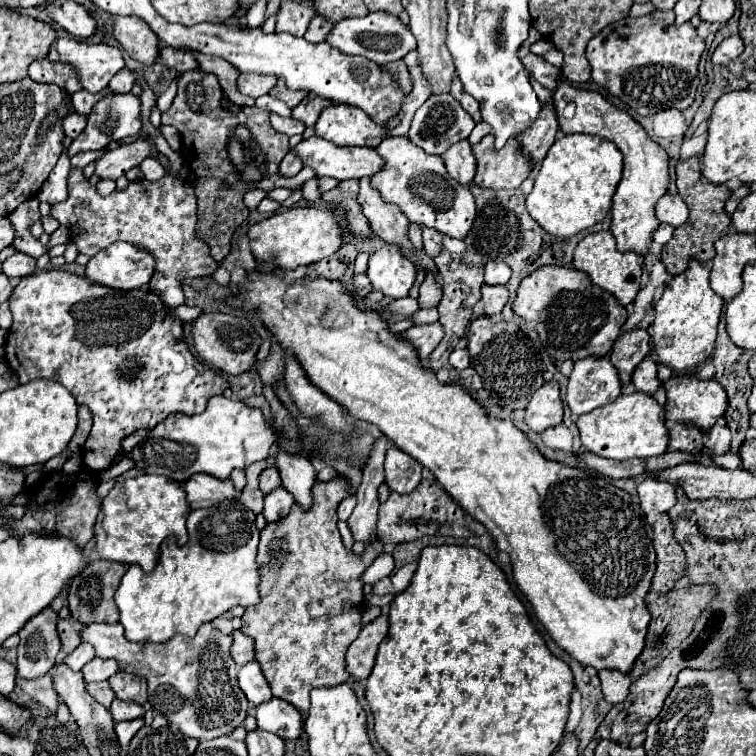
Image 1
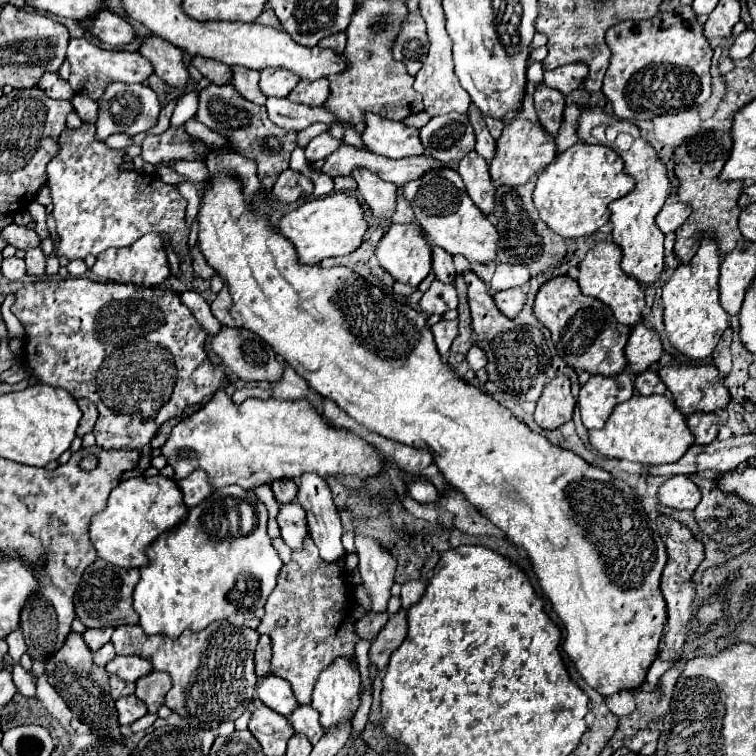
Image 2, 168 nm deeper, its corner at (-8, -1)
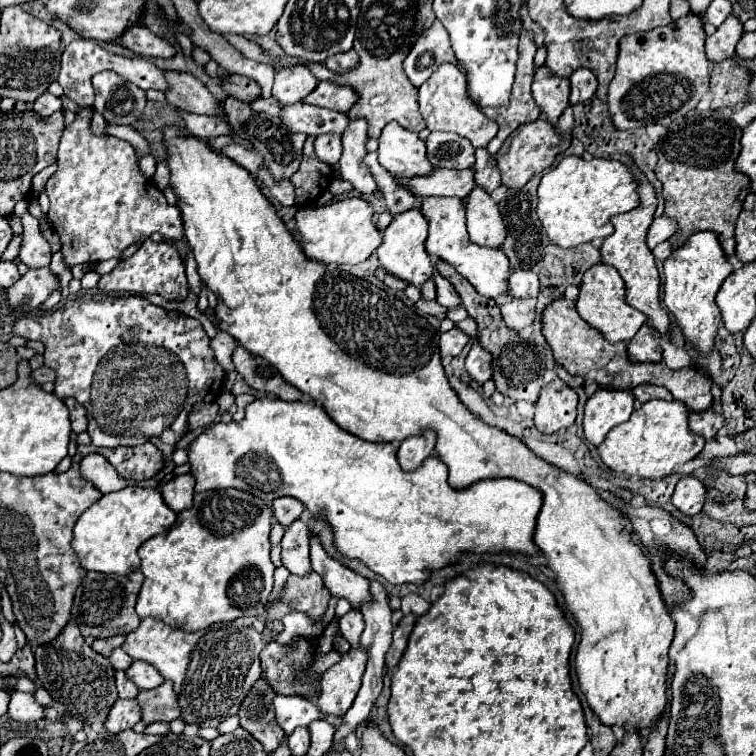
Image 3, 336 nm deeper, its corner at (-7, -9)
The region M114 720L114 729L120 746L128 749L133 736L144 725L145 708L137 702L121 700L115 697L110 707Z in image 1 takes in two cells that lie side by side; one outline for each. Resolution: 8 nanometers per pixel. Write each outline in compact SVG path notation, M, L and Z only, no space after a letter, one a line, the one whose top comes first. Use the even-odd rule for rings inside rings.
M117 697L112 700L110 711L114 722L143 718L145 714L145 708L143 708L142 704L121 700Z
M135 718L135 720L114 722L115 733L117 733L119 744L123 749L128 749L133 736L144 725L143 721L143 718Z

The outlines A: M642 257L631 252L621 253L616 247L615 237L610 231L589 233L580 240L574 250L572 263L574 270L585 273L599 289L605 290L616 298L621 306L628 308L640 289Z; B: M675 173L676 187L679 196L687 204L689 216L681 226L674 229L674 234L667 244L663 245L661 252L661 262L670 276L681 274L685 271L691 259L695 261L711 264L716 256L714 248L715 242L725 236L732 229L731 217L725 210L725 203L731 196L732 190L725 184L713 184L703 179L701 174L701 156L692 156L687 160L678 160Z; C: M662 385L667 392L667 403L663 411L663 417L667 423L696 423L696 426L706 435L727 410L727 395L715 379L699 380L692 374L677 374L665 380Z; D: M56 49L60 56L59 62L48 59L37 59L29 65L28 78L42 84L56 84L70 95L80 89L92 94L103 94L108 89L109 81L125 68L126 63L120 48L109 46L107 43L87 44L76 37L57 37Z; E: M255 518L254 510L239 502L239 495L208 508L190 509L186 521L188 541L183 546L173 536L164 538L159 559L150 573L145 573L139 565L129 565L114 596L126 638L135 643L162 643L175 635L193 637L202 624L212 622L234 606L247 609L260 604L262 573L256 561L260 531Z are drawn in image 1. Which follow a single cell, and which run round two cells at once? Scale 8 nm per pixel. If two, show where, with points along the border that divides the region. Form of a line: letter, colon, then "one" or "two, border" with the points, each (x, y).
A: one
B: one
C: one
D: two, border (60, 61), (67, 63), (75, 72), (80, 88)
E: one

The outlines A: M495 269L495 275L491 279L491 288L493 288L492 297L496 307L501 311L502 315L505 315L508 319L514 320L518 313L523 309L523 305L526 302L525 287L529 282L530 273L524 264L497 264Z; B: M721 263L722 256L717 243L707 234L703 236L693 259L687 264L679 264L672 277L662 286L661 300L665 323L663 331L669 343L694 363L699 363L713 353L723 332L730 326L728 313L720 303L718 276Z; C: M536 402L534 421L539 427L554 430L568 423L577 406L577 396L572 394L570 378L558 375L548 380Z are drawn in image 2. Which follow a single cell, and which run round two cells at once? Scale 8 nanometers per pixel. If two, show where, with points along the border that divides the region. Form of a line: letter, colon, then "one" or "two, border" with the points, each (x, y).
A: two, border (524, 288), (517, 286), (494, 292)
B: one
C: one

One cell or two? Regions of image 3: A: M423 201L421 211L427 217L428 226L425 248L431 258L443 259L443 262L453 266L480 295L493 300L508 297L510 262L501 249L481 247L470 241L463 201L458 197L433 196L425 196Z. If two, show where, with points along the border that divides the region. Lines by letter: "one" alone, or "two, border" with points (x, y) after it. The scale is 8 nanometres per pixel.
A: one

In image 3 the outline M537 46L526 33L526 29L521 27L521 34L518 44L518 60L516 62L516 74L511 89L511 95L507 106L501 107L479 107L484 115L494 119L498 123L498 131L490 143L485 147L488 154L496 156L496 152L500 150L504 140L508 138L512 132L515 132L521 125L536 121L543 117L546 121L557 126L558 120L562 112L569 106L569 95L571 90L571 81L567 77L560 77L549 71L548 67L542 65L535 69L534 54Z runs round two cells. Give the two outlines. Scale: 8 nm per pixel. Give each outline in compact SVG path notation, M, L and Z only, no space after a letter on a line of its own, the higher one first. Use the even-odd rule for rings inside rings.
M521 27L521 34L519 37L518 44L518 60L516 62L516 74L514 78L514 83L511 89L511 95L507 106L501 107L479 107L480 111L484 113L484 115L490 117L490 119L494 119L496 123L498 123L498 131L496 135L490 143L485 147L488 154L491 156L496 156L496 152L500 150L502 143L504 140L508 138L512 132L515 132L518 127L521 125L531 123L531 121L536 121L536 119L541 118L541 110L538 105L536 105L531 85L533 83L533 77L535 75L535 63L534 63L534 54L536 53L537 46L530 37L528 37L528 33L526 33L526 29Z
M542 65L535 69L531 90L536 105L540 107L543 119L557 126L562 112L571 106L569 103L570 79L560 77Z

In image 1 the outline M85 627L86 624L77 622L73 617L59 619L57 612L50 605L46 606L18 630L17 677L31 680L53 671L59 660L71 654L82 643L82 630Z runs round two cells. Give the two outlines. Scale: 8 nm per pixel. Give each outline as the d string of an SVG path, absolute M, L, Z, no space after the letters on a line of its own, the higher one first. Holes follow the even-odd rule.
M48 605L43 610L29 619L26 624L18 630L19 645L16 648L17 659L17 677L31 680L45 676L47 672L55 669L59 662L58 655L62 648L61 639L57 631L59 616L53 608Z
M73 617L65 620L58 619L57 631L61 639L62 648L59 652L58 659L62 660L68 654L71 654L82 643L82 630L86 624L79 623Z

